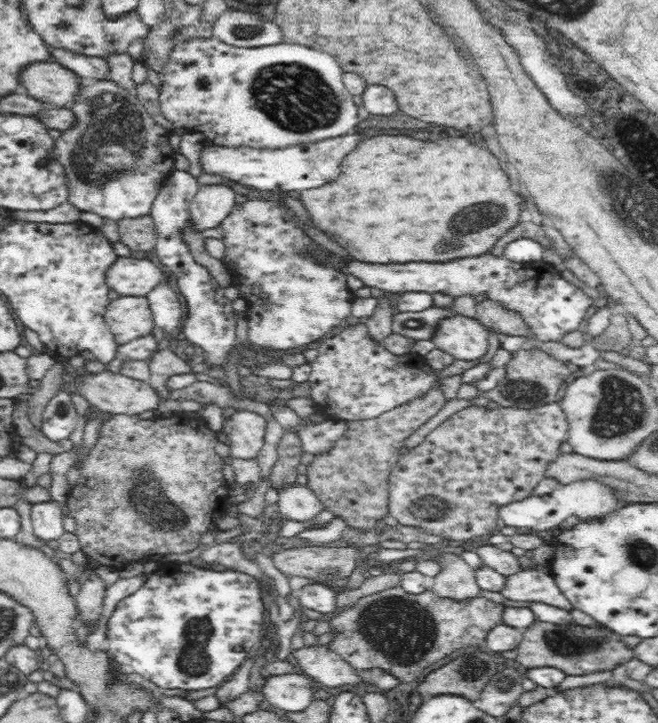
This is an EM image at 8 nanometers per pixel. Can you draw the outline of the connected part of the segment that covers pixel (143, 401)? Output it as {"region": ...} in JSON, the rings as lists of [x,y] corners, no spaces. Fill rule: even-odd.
{"region":[[[106,371],[93,375],[86,374],[78,384],[76,383],[71,388],[74,388],[75,391],[87,399],[88,403],[96,406],[99,410],[113,412],[114,415],[125,414],[137,417],[138,414],[156,410],[160,400],[162,400],[158,390],[154,390],[148,381],[136,380],[124,374],[106,373]]]}

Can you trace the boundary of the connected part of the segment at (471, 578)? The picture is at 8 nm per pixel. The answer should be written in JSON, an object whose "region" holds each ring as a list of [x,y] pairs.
{"region":[[[444,555],[440,560],[442,572],[431,579],[429,592],[435,597],[465,601],[481,597],[476,572],[462,558]]]}

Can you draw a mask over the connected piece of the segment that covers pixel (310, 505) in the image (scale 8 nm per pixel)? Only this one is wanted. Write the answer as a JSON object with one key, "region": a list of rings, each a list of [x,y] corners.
{"region":[[[299,484],[281,490],[276,504],[282,518],[298,522],[310,522],[325,509],[312,490]]]}

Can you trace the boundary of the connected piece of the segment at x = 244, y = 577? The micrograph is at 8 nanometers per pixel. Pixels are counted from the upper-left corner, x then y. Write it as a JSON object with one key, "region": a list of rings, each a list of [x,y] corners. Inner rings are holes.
{"region":[[[162,561],[139,590],[116,604],[108,622],[108,655],[122,669],[140,674],[158,688],[190,692],[214,688],[234,674],[260,640],[264,611],[259,582],[248,573]]]}

